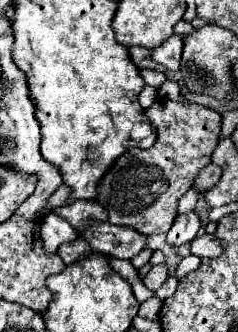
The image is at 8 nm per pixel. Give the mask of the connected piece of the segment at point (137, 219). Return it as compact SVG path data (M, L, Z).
M156 99L146 109L146 117L158 131L158 141L150 149L130 149L106 173L98 185L96 201L108 209L108 221L132 227L138 233L168 233L180 197L194 185L198 171L210 165L210 157L218 145L222 117L220 113L190 101Z

